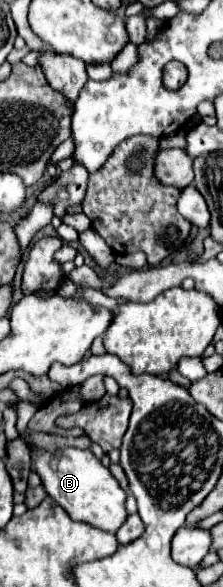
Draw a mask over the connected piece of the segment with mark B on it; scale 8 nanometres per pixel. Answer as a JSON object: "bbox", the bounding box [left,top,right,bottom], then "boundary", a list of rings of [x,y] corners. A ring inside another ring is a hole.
{"bbox":[28,444,126,534],"boundary":[[[36,444],[28,446],[30,446],[32,470],[40,476],[46,494],[54,498],[54,502],[58,502],[72,520],[92,524],[112,534],[122,526],[122,522],[126,520],[126,510],[124,510],[126,492],[120,488],[120,484],[110,474],[110,470],[90,450],[58,448],[50,452]]]}

